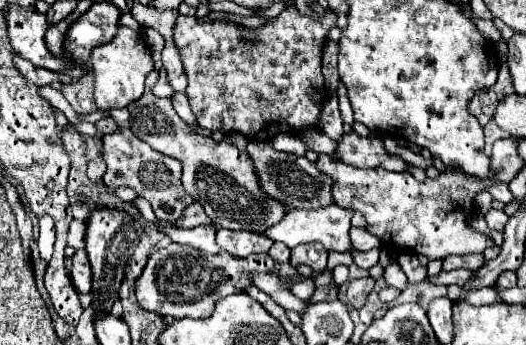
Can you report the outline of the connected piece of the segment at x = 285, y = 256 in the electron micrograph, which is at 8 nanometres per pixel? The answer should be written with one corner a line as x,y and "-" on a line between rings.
274,243
268,253
278,263
288,263
288,259
290,259
290,249
284,243

